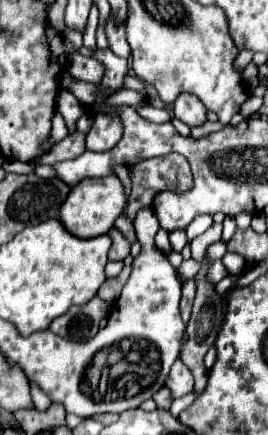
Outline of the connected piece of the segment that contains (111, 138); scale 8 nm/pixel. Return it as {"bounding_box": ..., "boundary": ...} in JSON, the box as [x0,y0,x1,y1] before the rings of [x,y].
{"bounding_box":[87,116,121,152],"boundary":[[[95,116],[93,126],[87,134],[87,150],[89,152],[109,152],[121,138],[121,122],[117,116]]]}

